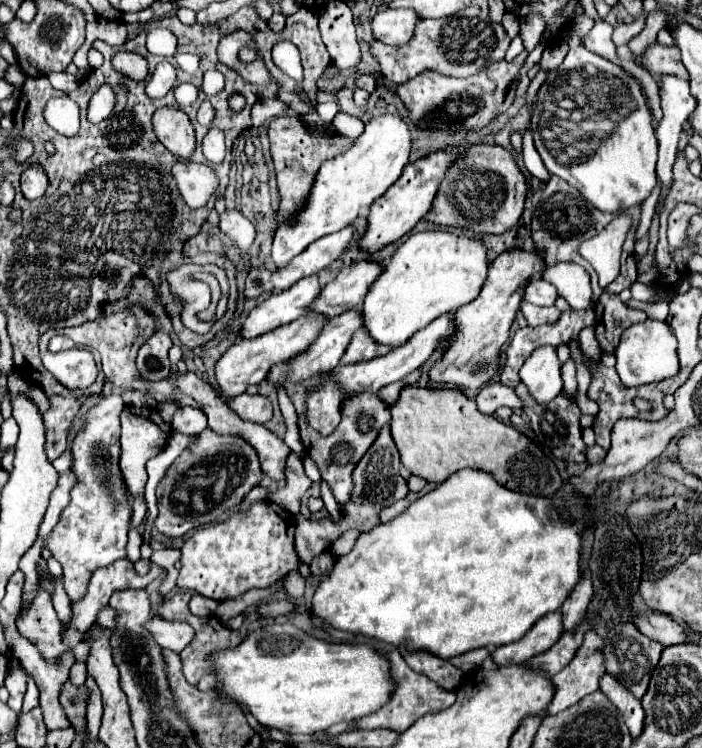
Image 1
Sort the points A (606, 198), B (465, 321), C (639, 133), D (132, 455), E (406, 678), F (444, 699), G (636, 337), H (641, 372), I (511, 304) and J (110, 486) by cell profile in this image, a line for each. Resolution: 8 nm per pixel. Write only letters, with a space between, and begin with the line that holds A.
A C
B I
D
E F
G H
J

